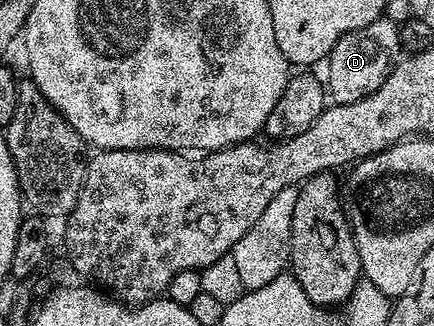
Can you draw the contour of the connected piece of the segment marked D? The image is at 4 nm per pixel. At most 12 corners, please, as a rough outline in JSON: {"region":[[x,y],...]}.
{"region":[[383,16],[330,49],[337,105],[375,94],[400,58]]}

